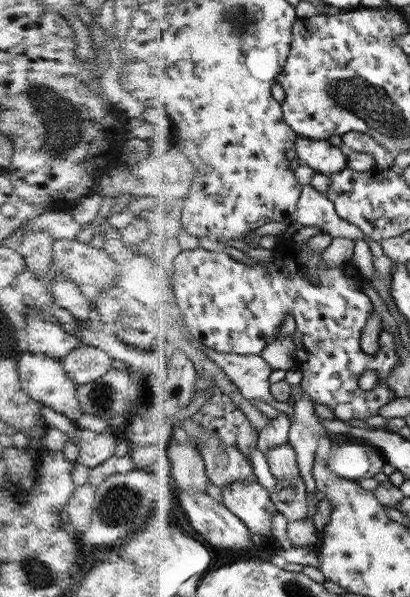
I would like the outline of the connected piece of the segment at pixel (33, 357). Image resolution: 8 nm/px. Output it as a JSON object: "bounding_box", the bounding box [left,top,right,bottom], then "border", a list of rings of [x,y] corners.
{"bounding_box":[18,352,109,432],"border":[[[25,352],[18,358],[18,369],[20,386],[25,390],[37,403],[43,403],[52,407],[54,411],[63,413],[71,418],[73,422],[95,430],[103,432],[109,430],[108,422],[105,418],[92,414],[85,414],[81,409],[77,397],[78,384],[67,375],[67,371],[63,369],[59,358],[48,356],[42,353]]]}

